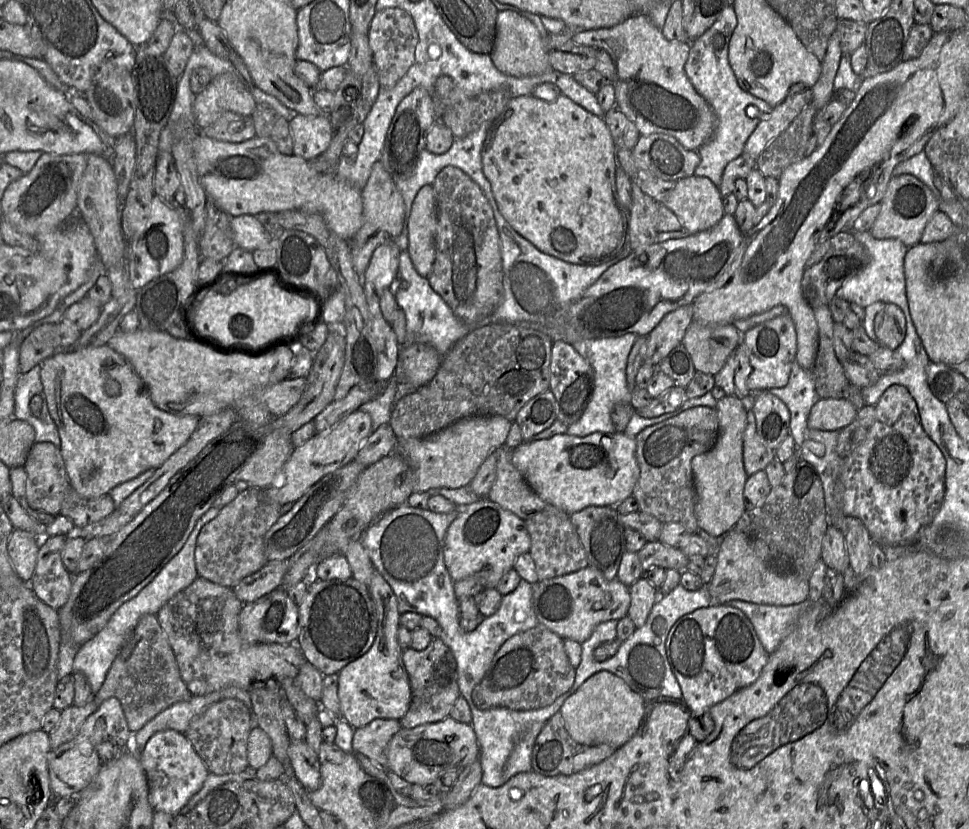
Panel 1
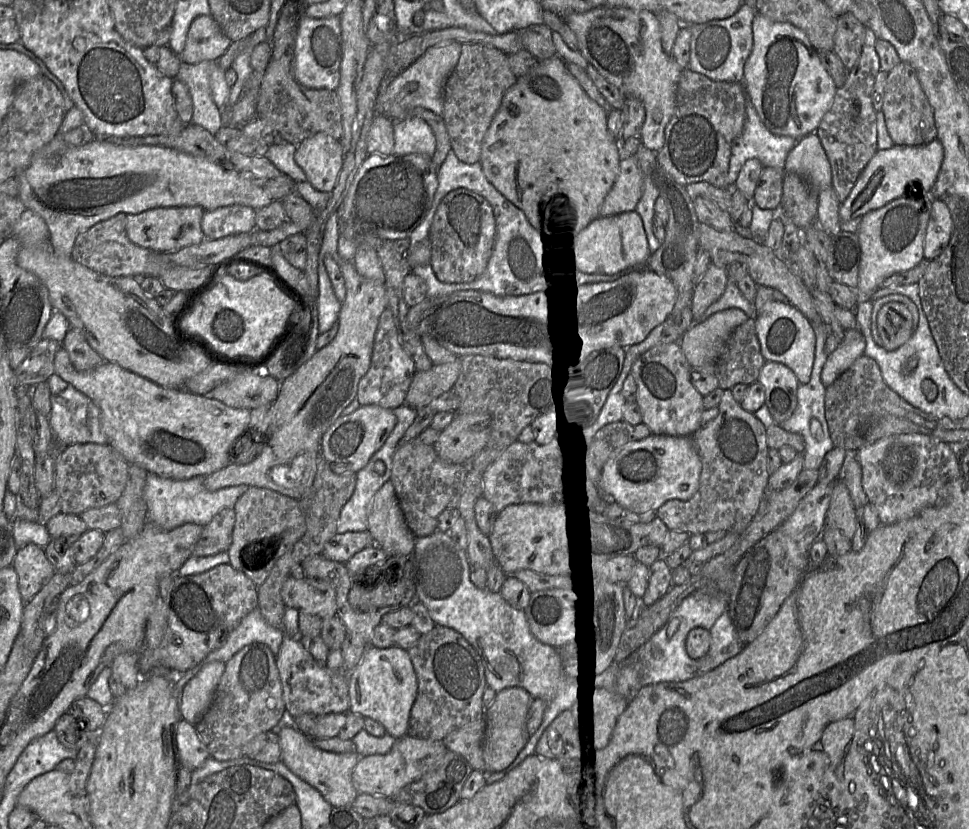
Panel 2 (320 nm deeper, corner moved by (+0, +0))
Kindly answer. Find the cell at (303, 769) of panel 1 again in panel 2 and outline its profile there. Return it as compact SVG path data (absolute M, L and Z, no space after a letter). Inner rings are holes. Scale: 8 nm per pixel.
M285 635L276 655L276 663L282 684L282 697L290 718L302 714L319 717L325 714L349 712L348 674L336 673L319 664L300 642L299 637Z

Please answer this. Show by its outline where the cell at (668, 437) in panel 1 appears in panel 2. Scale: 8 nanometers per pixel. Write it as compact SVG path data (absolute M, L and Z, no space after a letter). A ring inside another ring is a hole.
M724 390L719 414L692 435L702 462L697 492L689 500L668 500L655 515L669 530L691 535L718 530L743 533L768 490L766 432L764 424L734 399L732 390Z

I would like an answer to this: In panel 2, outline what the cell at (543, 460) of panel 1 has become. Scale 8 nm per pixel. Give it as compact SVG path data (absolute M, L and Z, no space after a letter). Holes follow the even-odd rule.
M652 434L613 453L603 471L603 486L607 495L622 507L640 515L655 515L668 500L689 500L699 488L701 470L702 462L692 436Z

